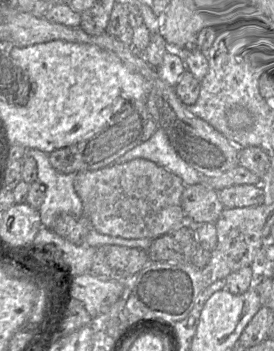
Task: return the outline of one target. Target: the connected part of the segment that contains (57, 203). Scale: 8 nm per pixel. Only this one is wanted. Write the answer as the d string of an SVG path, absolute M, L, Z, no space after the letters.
M27 149L25 156L31 156L35 159L37 164L37 180L46 187L44 200L38 208L42 226L51 229L54 218L61 213L84 215L83 203L74 187L76 173L61 173L57 171L50 163L49 154L42 150Z

